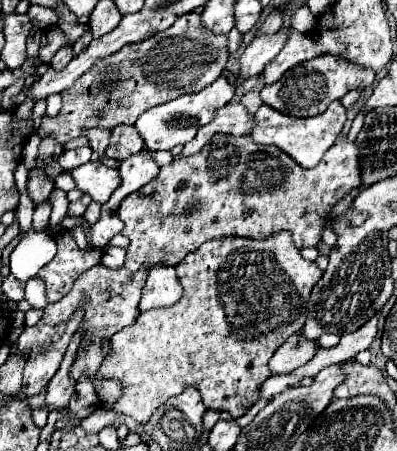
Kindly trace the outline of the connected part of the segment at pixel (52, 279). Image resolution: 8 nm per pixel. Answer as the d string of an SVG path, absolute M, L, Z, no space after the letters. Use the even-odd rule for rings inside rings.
M63 230L55 236L59 252L55 260L39 270L37 276L45 282L47 288L47 302L57 302L61 300L73 286L73 282L87 272L89 268L97 266L101 262L101 252L91 252L83 254L71 232Z

